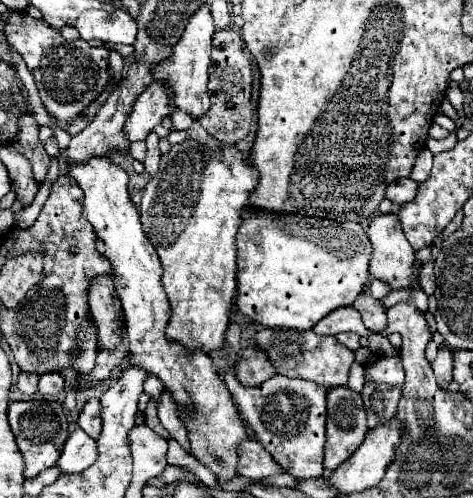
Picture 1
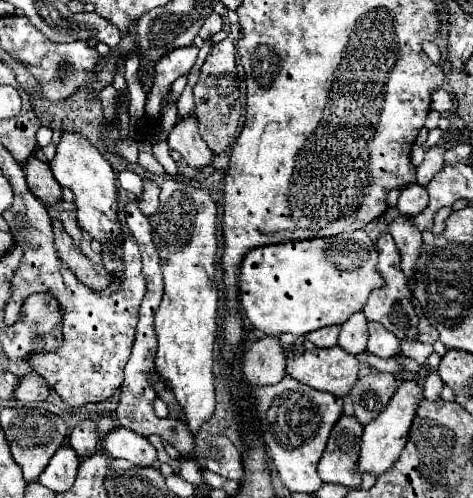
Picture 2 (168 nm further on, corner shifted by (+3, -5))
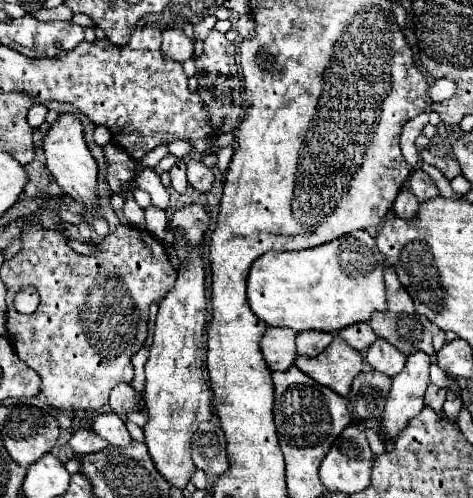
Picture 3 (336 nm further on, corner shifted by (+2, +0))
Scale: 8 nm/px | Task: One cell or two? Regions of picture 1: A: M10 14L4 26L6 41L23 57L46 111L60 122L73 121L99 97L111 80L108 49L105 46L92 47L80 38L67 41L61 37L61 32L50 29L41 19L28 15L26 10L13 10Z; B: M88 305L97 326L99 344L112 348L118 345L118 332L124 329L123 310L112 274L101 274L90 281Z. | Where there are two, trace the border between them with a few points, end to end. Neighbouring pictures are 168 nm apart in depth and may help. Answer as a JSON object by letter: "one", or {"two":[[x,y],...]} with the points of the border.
{"A":"one","B":"one"}

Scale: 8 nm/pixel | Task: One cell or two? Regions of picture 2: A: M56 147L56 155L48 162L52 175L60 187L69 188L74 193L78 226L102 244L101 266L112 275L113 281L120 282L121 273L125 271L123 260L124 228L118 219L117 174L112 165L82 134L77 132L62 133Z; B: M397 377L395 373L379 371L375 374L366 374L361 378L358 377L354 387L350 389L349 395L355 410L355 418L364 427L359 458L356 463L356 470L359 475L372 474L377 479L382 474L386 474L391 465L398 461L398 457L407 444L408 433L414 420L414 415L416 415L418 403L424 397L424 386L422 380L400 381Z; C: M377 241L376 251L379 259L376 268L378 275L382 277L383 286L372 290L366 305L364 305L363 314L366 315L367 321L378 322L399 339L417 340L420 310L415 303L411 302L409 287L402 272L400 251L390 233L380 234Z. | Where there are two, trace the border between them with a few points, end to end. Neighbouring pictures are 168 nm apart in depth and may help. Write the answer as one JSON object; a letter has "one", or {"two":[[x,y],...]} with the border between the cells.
{"A":"one","B":{"two":[[400,381],[385,408],[363,426]]},"C":"one"}

